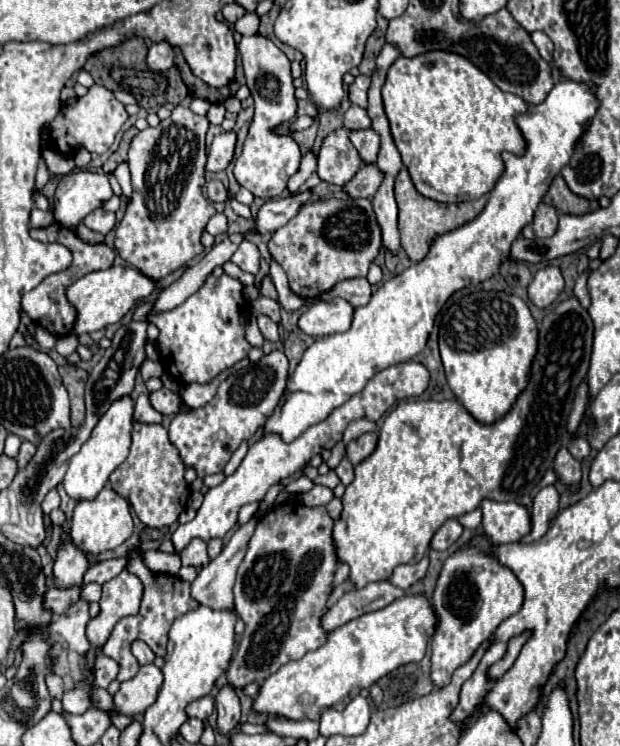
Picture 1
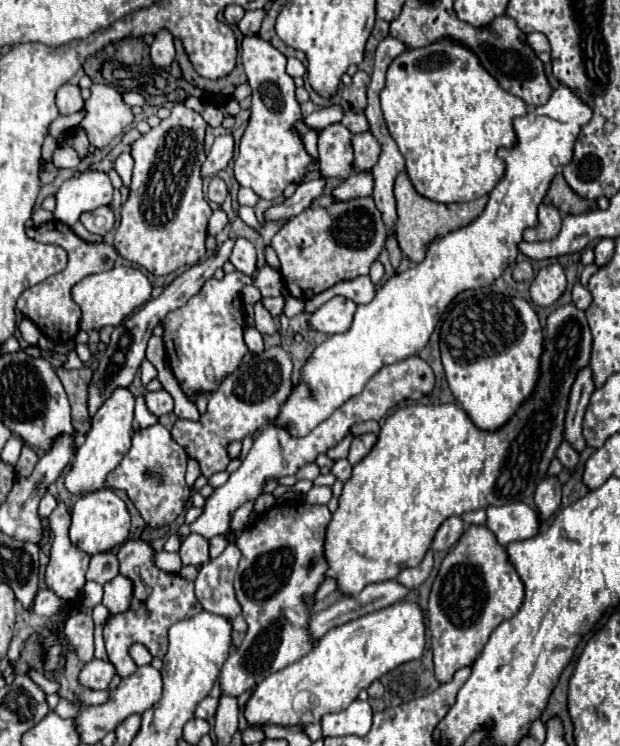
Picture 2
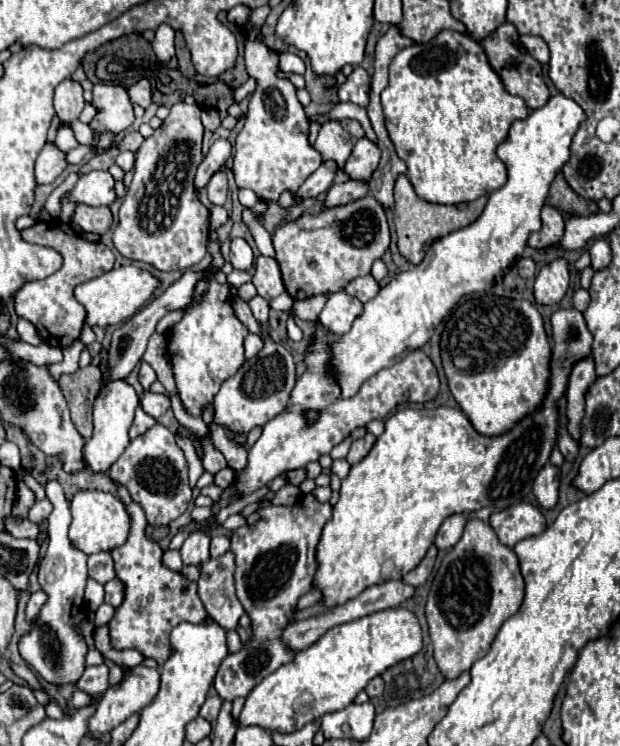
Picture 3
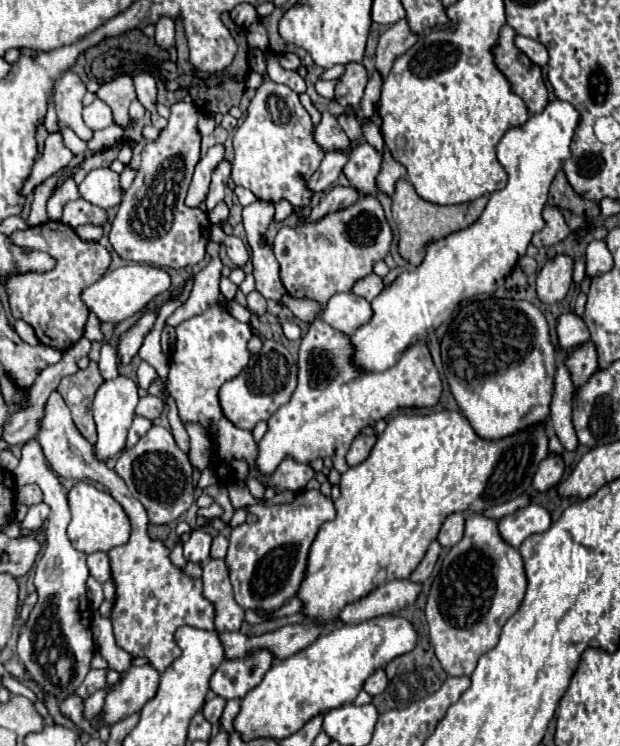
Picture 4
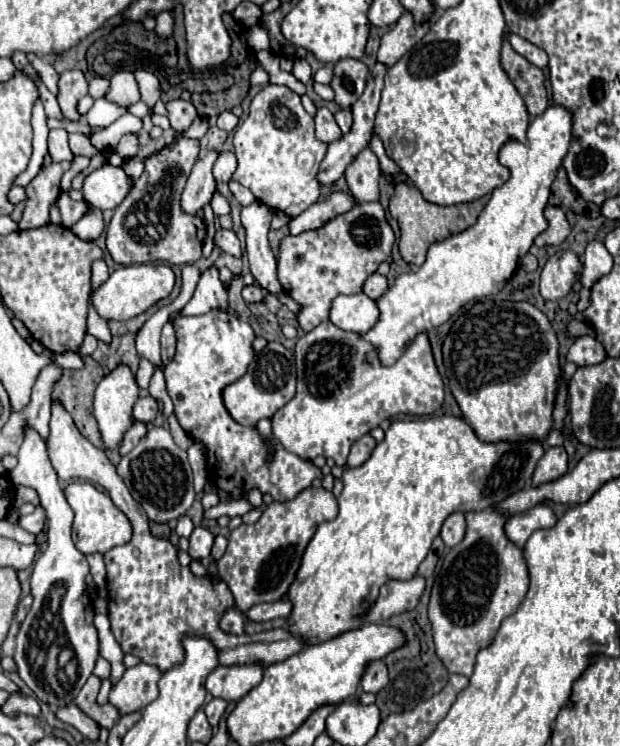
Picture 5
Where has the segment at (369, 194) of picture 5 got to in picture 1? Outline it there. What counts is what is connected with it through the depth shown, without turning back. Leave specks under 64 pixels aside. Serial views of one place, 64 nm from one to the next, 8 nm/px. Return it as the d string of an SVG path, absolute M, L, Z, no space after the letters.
M372 128L366 130L352 130L350 132L350 142L356 146L364 162L376 162L376 154L380 148L380 138Z

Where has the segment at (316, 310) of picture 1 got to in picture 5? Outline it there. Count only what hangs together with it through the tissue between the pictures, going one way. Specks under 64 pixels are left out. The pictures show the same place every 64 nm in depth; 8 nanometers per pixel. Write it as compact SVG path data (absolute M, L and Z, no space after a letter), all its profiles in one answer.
M364 294L336 296L330 306L330 322L348 332L368 332L378 320L376 302Z

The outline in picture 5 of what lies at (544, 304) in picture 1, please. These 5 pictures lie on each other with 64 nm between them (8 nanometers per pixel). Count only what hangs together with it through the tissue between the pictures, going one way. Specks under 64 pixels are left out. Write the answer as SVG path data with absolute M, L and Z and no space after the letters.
M560 250L542 268L540 274L540 294L544 300L564 298L574 284L576 274L582 270L578 256L570 250Z

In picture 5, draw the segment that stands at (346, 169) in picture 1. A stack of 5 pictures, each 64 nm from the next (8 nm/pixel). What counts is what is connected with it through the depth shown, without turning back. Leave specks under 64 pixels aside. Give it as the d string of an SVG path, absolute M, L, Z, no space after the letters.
M318 108L316 114L316 138L324 144L336 142L342 138L342 130L338 128L334 114L328 108Z

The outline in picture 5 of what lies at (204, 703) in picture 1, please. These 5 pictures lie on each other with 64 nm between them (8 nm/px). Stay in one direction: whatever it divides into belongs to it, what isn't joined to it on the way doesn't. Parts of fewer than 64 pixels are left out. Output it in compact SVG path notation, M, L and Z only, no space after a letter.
M212 698L212 700L204 706L206 718L208 718L208 722L212 724L212 728L218 728L218 720L220 720L222 714L226 712L226 706L228 706L228 702L222 700L222 698Z

